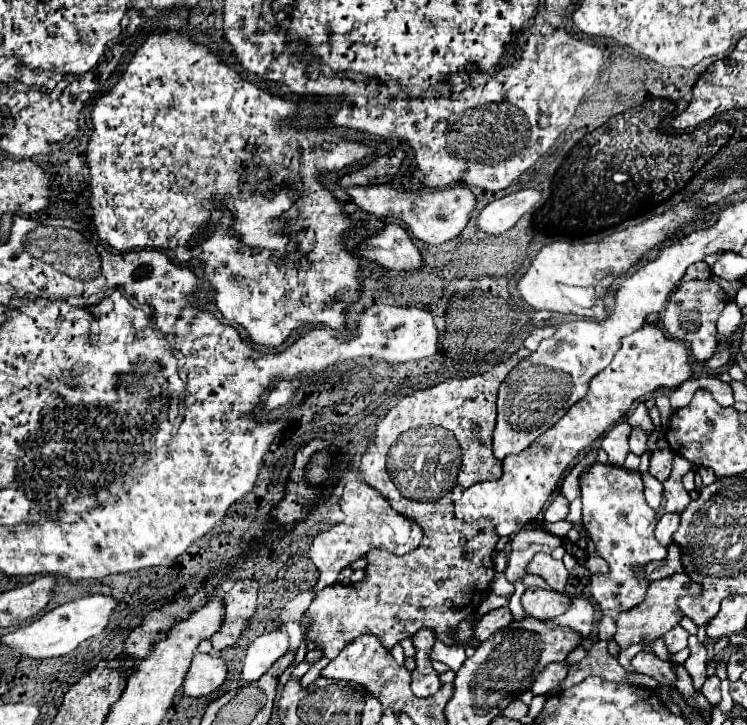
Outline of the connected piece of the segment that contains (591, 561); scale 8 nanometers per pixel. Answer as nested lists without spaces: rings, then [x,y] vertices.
[[[587,554],[585,566],[587,566],[593,574],[595,574],[595,572],[607,572],[607,562],[603,562],[603,558],[597,556],[597,554]]]

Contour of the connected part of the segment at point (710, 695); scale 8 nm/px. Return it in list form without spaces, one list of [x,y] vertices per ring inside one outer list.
[[[711,676],[711,678],[707,678],[707,680],[705,680],[705,684],[703,684],[703,688],[701,688],[701,692],[705,694],[705,698],[707,698],[713,706],[715,706],[715,704],[719,704],[719,700],[721,700],[719,684],[721,684],[721,680],[719,680],[717,676]]]

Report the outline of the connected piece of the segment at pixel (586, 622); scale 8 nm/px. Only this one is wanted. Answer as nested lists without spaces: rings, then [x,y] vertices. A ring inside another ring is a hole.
[[[575,596],[571,600],[569,610],[563,616],[559,616],[559,618],[555,618],[551,622],[557,624],[557,626],[573,628],[575,632],[579,632],[585,638],[591,632],[593,618],[595,618],[595,606],[591,604],[591,600],[583,598],[583,596]]]

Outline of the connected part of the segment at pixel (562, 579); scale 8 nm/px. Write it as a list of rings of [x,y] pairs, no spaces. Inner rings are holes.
[[[537,554],[529,562],[527,572],[543,576],[547,580],[547,584],[557,592],[561,592],[565,588],[565,582],[567,582],[567,576],[569,576],[563,560],[555,560],[551,554]]]

